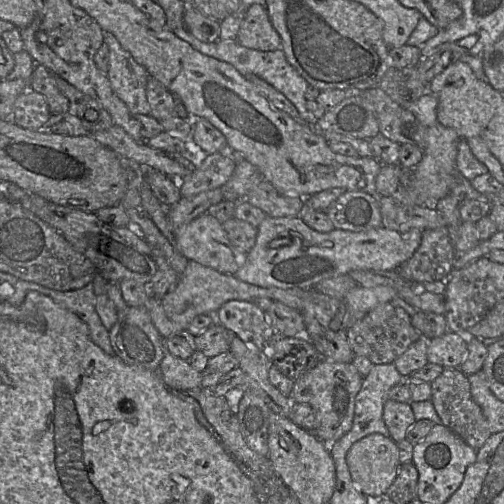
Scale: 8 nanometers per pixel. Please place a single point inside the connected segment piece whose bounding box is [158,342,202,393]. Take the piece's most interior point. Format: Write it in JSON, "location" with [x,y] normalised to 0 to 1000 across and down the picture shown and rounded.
{"location":[351,742]}

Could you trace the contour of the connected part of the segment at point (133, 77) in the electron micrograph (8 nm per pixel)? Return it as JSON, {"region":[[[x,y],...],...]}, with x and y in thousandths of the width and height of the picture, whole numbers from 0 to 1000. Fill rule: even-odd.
{"region":[[[206,63],[206,83],[216,95],[216,133],[210,145],[224,183],[250,206],[260,226],[296,228],[292,198],[294,145],[262,109],[242,95],[228,71]]]}

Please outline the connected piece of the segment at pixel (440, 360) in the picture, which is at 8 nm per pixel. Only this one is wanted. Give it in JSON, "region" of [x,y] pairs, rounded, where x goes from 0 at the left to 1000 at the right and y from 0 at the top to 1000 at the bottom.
{"region":[[[889,657],[849,677],[847,714],[885,732],[911,732],[927,702],[927,669]]]}

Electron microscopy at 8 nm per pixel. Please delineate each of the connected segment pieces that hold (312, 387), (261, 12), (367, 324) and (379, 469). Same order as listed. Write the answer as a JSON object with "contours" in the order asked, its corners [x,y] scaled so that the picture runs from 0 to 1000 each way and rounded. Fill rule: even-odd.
{"contours":[[[[637,712],[621,730],[583,756],[573,790],[577,798],[617,804],[627,827],[623,863],[647,883],[655,883],[696,853],[704,792],[718,758],[720,750],[698,720],[671,720]]],[[[502,8],[484,18],[468,81],[496,97],[514,101],[560,99],[560,81],[542,54],[526,12]]],[[[774,601],[750,605],[687,659],[704,704],[728,710],[740,724],[778,722],[819,681],[835,673],[815,643],[815,629],[800,613]]],[[[736,861],[704,879],[687,905],[698,954],[726,986],[760,990],[794,927],[788,879]]]]}

